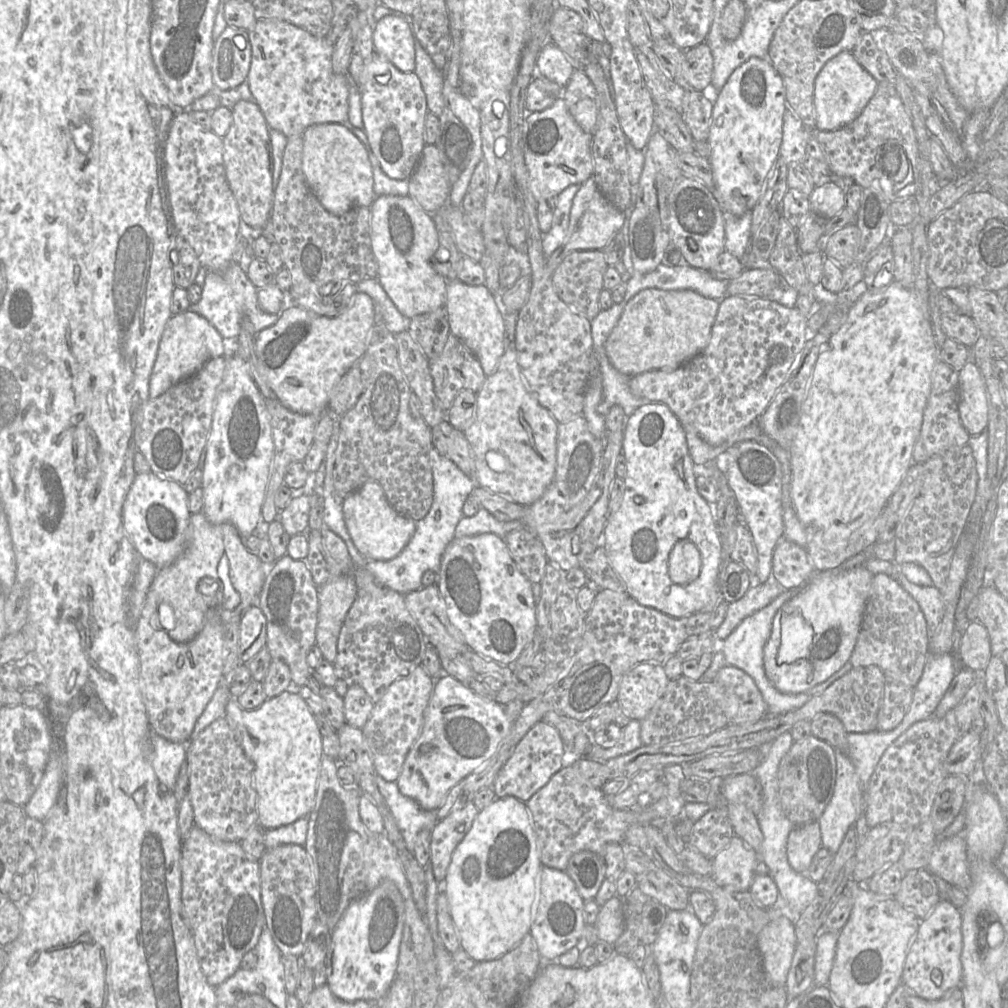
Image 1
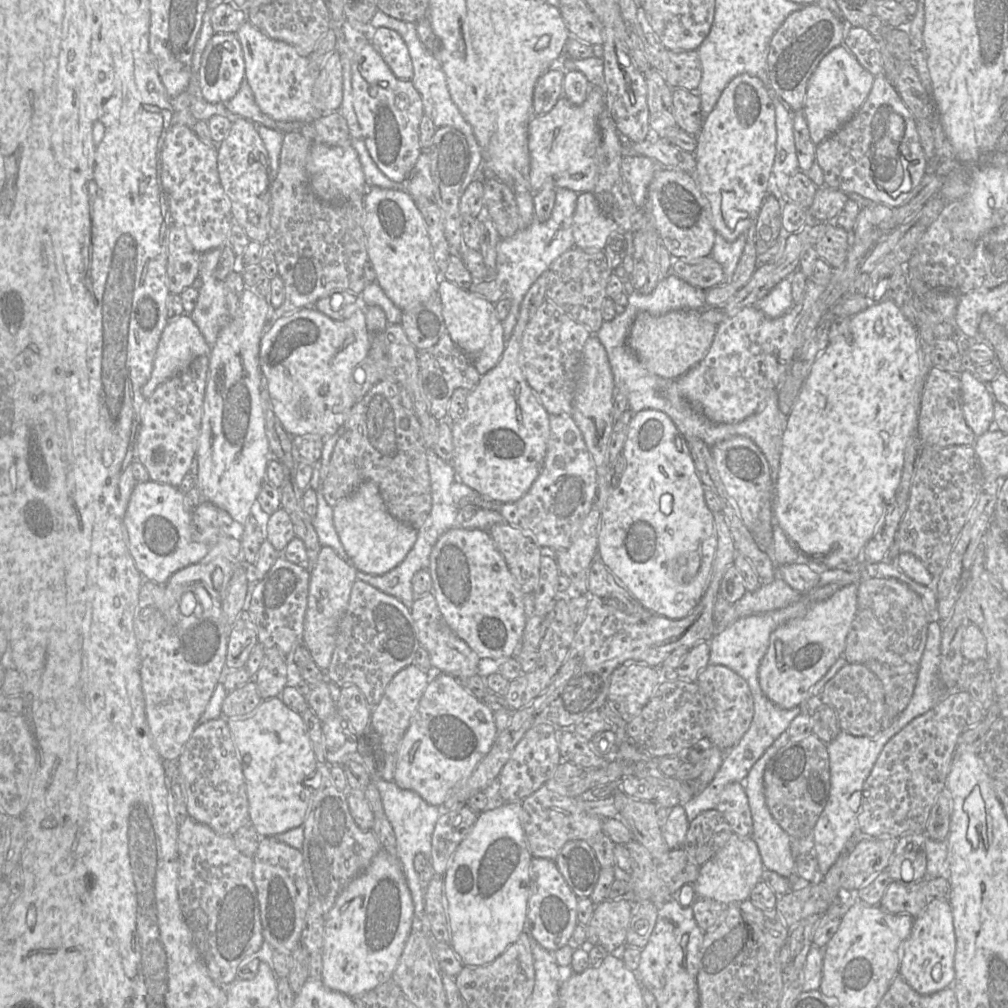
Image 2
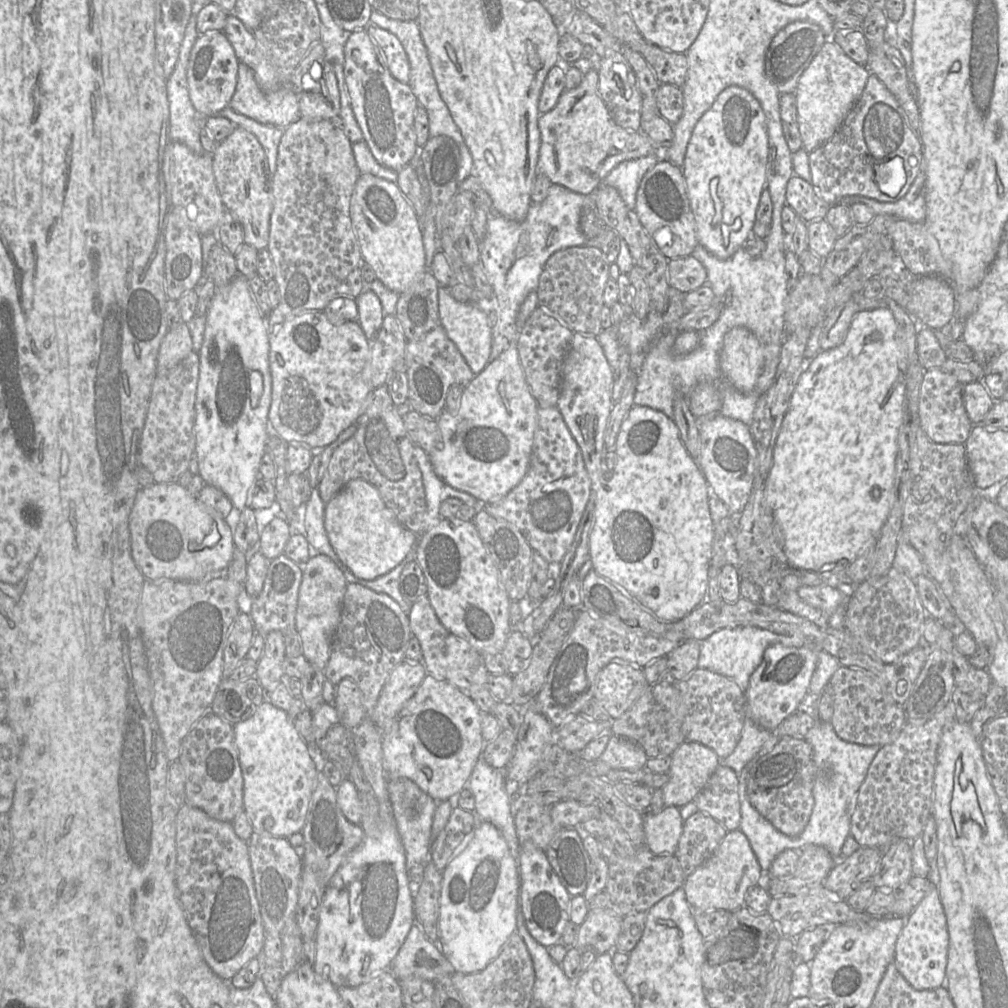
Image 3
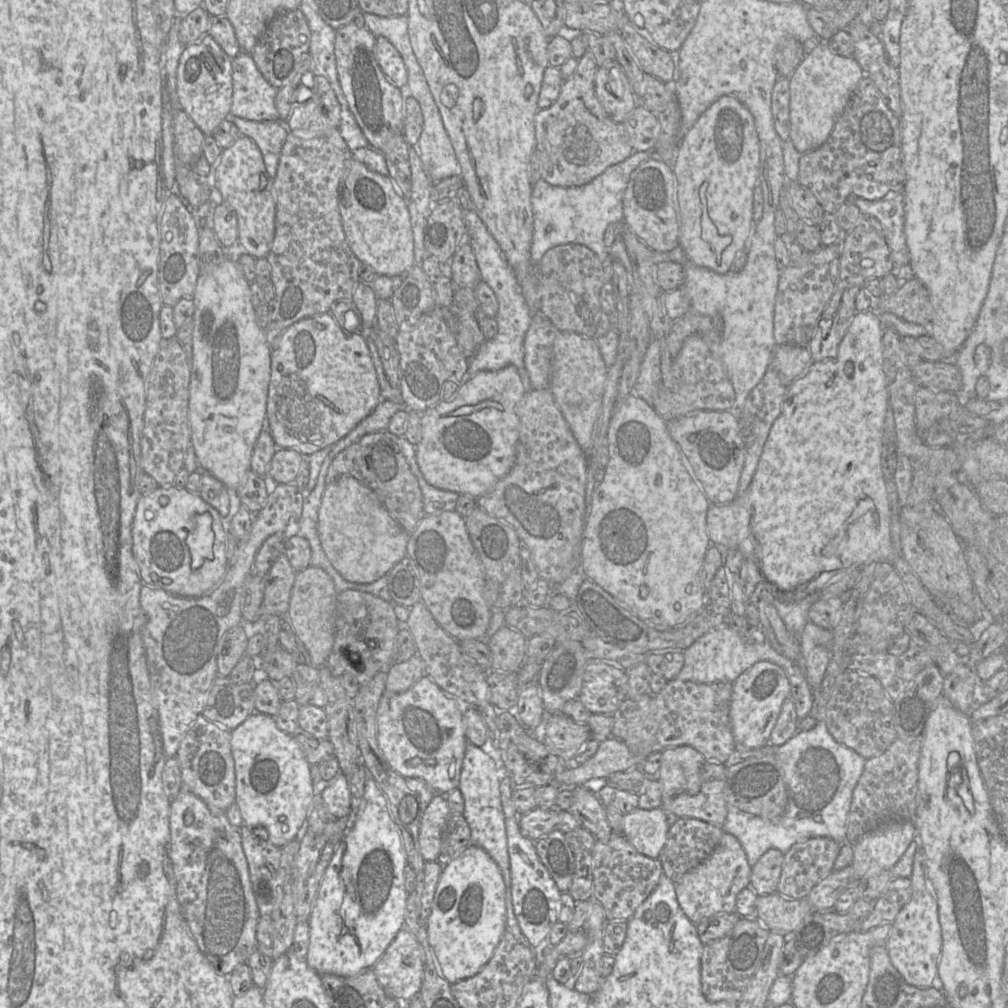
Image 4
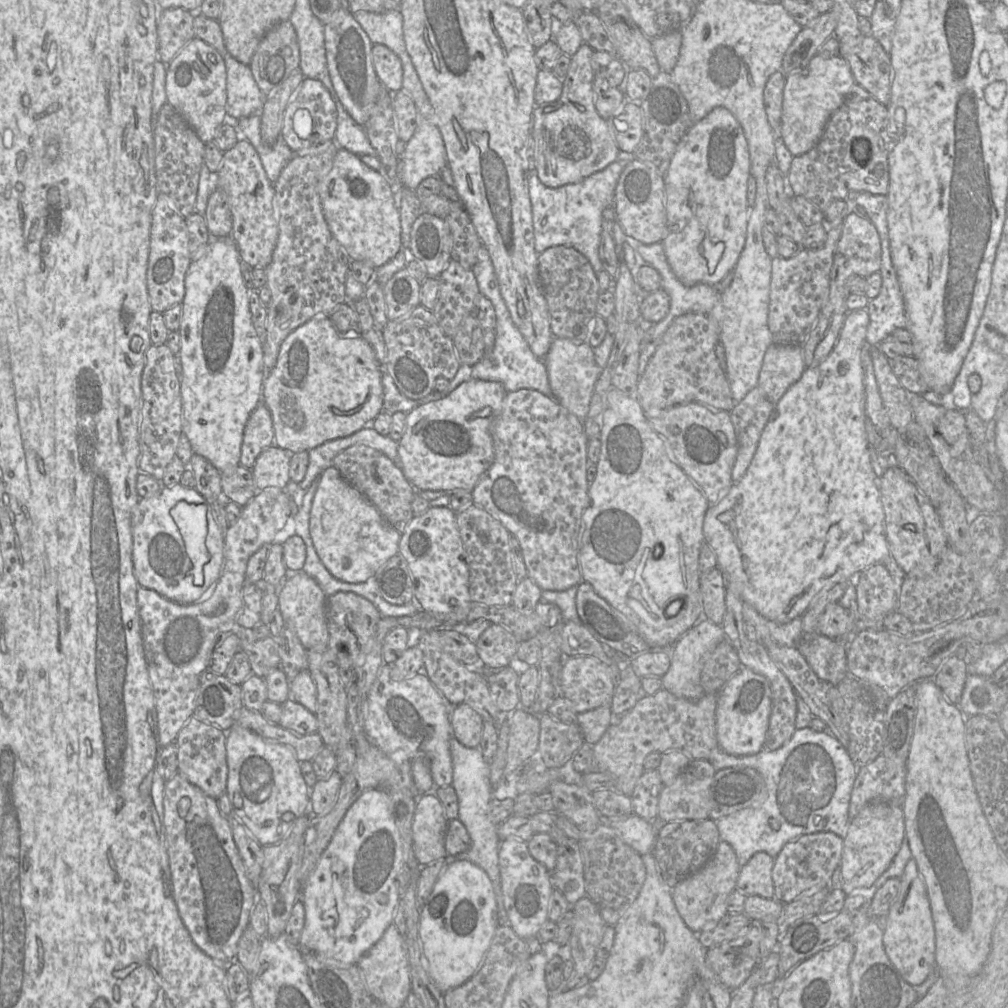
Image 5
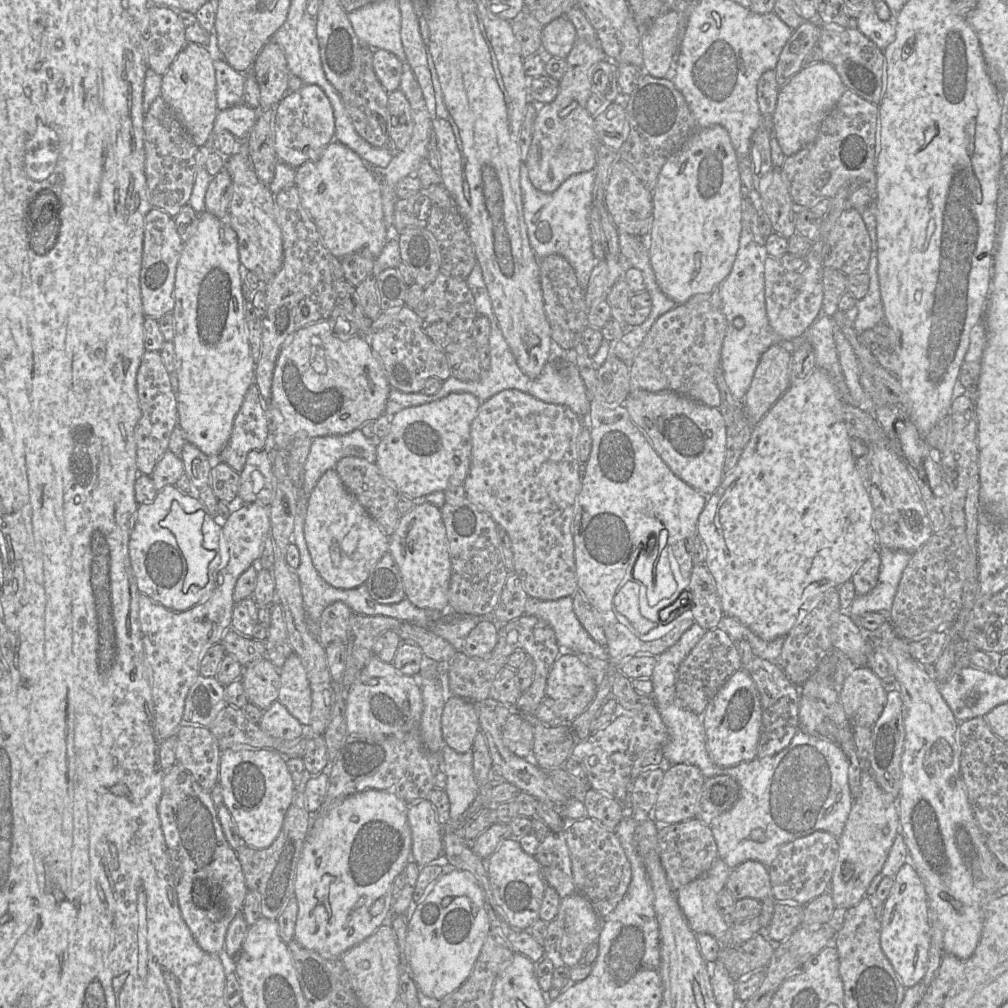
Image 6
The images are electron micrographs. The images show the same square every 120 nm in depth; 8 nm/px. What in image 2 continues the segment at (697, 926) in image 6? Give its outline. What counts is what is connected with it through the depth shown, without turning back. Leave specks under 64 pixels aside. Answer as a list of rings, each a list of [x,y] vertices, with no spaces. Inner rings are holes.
[[[732,834],[725,845],[707,862],[699,868],[699,875],[693,883],[696,898],[714,900],[722,905],[732,901],[741,901],[749,898],[753,887],[761,881],[761,874],[764,869],[758,847],[751,837],[741,837]]]

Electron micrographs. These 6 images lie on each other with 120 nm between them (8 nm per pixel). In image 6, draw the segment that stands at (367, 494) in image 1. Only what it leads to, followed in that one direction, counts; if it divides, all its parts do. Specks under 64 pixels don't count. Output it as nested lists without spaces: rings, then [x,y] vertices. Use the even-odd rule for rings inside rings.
[[[335,469],[326,471],[308,496],[304,536],[314,567],[338,589],[365,584],[373,567],[389,551],[389,536],[345,487]]]

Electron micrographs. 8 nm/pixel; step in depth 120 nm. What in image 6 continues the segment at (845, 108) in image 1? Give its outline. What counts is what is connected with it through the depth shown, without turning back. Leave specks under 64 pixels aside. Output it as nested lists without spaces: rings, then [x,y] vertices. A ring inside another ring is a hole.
[[[823,61],[802,68],[780,88],[772,116],[772,132],[786,157],[797,153],[815,140],[822,122],[846,89],[835,68]]]

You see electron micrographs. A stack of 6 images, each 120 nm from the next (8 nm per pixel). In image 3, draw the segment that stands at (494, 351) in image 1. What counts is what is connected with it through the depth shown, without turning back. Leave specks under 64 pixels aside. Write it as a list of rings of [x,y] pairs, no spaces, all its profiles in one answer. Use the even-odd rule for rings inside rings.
[[[439,286],[438,310],[440,325],[448,338],[455,344],[466,363],[476,375],[489,363],[492,346],[492,329],[488,324],[487,314],[477,304],[459,302],[449,293],[447,286]]]

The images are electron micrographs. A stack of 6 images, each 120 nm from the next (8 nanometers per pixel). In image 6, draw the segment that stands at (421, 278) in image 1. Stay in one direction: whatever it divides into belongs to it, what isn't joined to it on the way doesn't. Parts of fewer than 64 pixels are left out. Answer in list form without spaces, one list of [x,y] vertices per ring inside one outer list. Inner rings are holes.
[[[333,140],[317,161],[305,162],[296,169],[295,185],[323,244],[333,256],[370,253],[376,258],[380,254],[388,241],[381,185],[370,166],[352,149]]]

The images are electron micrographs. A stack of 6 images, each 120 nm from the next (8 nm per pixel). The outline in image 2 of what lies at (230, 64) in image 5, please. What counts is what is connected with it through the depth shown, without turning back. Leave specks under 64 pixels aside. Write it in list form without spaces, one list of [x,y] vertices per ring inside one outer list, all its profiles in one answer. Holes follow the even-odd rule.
[[[246,78],[242,80],[237,94],[232,99],[225,102],[224,105],[235,116],[243,117],[255,124],[261,124],[283,134],[297,131],[303,124],[305,124],[304,122],[299,121],[275,121],[264,114],[258,107]]]

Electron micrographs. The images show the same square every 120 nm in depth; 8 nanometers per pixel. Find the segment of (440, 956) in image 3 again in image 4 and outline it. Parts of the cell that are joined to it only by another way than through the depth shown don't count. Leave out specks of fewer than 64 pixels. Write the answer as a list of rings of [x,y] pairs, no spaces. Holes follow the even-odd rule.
[[[402,928],[372,970],[384,989],[403,1005],[419,996],[424,975],[425,953],[407,928]]]

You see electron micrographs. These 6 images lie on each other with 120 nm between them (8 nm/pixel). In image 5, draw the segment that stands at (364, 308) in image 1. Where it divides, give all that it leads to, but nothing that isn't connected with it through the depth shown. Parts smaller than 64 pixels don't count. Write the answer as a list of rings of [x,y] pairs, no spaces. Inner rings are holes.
[[[317,316],[281,343],[277,362],[266,375],[262,403],[272,416],[274,443],[291,453],[352,435],[382,411],[382,365],[362,337],[340,338],[329,316]]]

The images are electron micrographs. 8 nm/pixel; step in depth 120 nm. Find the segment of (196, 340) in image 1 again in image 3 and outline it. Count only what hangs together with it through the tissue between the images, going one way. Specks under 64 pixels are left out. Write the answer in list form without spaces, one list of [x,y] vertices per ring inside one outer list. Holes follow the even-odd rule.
[[[187,323],[170,327],[160,343],[157,370],[173,368],[192,351],[193,342]]]

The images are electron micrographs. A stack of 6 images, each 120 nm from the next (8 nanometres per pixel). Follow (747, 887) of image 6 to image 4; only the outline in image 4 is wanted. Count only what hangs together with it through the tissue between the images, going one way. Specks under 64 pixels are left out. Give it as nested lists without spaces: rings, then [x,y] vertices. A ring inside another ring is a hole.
[[[775,848],[767,850],[751,867],[749,886],[757,895],[776,891],[779,882],[784,854]]]

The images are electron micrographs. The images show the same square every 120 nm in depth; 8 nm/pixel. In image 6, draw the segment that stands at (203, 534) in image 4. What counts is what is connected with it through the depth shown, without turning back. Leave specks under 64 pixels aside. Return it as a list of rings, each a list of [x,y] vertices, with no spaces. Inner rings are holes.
[[[172,501],[169,513],[160,521],[162,527],[174,534],[186,558],[188,569],[183,584],[184,592],[191,584],[200,588],[207,584],[208,565],[215,557],[215,551],[203,547],[202,526],[205,515],[204,509],[186,513],[179,502]]]

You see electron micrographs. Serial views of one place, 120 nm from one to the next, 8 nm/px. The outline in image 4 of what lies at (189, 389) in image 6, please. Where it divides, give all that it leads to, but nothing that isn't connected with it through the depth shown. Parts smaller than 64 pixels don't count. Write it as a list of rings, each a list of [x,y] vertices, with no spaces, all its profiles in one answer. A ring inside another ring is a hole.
[[[225,258],[211,272],[200,274],[192,299],[195,312],[189,400],[191,444],[199,470],[210,473],[228,489],[236,490],[250,470],[253,448],[266,422],[272,349],[266,341],[265,330],[257,322],[250,283],[236,261]]]

